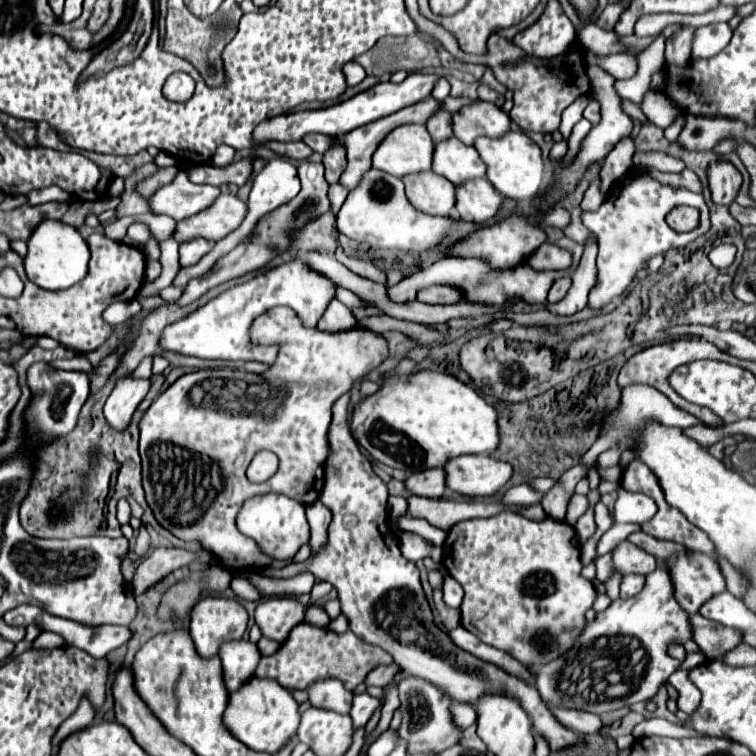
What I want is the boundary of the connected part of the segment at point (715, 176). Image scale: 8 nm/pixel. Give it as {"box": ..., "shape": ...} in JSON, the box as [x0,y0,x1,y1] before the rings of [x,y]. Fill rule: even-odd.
{"box":[707,159,741,205],"shape":[[[723,159],[713,161],[709,165],[707,179],[709,179],[709,189],[711,189],[713,201],[721,203],[721,205],[731,205],[731,201],[735,199],[735,195],[741,187],[741,173],[735,169],[735,165],[729,161],[723,161]]]}

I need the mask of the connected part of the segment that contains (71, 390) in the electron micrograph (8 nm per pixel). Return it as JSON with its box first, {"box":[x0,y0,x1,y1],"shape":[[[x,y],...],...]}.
{"box":[25,362,89,443],"shape":[[[37,362],[27,370],[29,387],[33,391],[31,405],[27,407],[25,421],[27,421],[27,431],[31,437],[31,443],[43,443],[51,441],[57,435],[69,433],[77,425],[77,415],[89,397],[89,375],[81,371],[66,371],[54,369],[46,362]]]}

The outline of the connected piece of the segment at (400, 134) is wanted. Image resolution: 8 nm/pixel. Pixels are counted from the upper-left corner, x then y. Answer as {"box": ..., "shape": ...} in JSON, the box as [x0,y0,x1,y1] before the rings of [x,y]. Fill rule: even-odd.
{"box":[373,125,435,177],"shape":[[[401,125],[381,141],[373,153],[373,169],[395,177],[429,171],[435,143],[425,125]]]}

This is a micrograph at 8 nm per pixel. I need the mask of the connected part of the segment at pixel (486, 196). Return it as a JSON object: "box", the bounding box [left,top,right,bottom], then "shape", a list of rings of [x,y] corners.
{"box":[455,177,501,225],"shape":[[[485,177],[467,179],[461,185],[455,185],[455,213],[463,221],[485,225],[497,215],[499,207],[501,195]]]}

